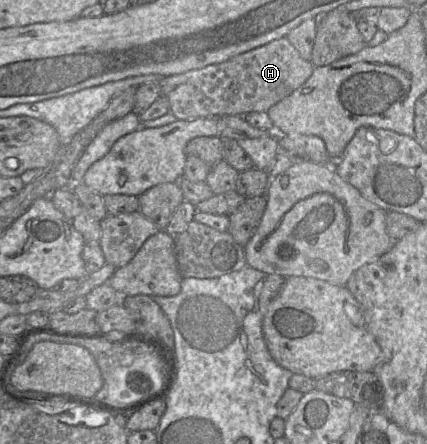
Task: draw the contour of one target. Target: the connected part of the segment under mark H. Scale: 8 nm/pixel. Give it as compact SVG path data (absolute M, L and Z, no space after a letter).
M286 37L239 54L225 62L213 64L183 74L163 77L158 83L161 96L168 99L170 113L178 120L206 117L245 116L252 112L267 112L273 105L300 88L312 75L314 66L303 59Z

